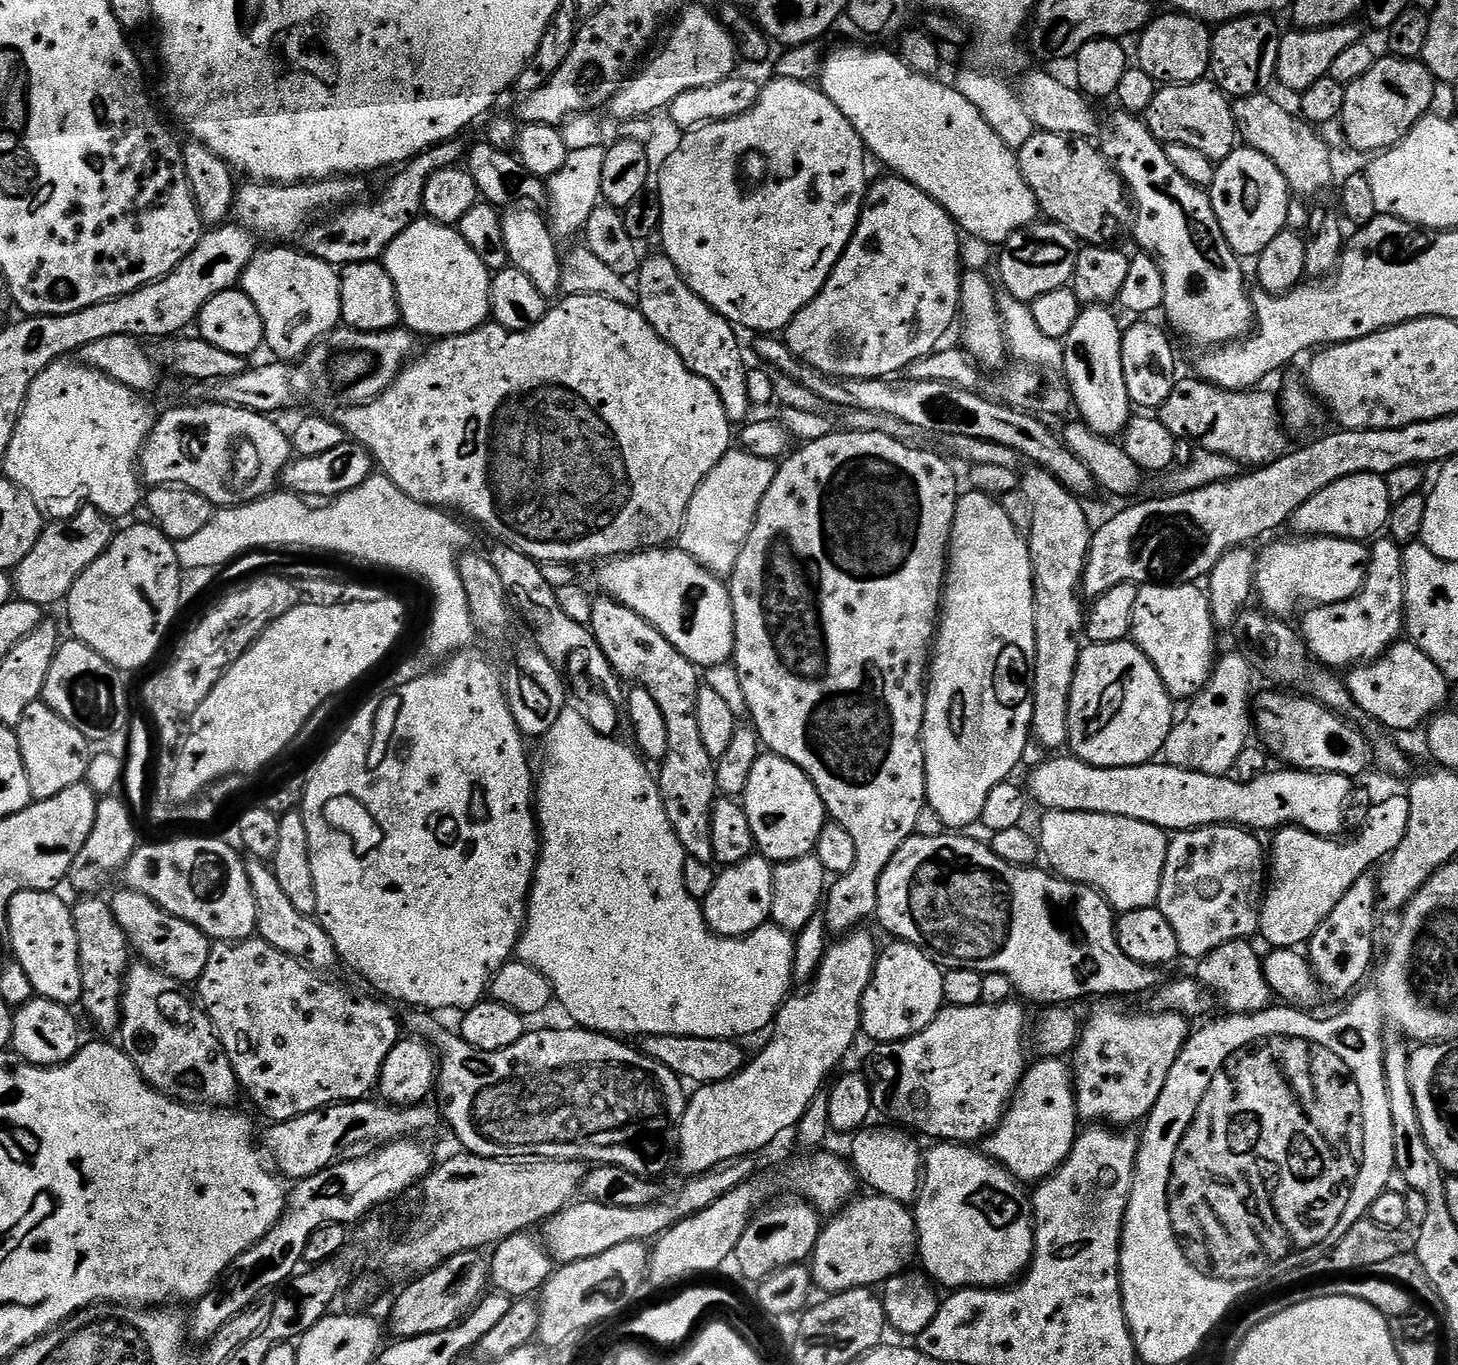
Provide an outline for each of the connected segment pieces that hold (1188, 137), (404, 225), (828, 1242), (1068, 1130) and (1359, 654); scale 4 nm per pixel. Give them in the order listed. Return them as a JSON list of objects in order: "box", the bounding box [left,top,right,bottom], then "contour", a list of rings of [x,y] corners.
[{"box":[1142,78,1238,162],"contour":[[[1205,78],[1189,84],[1166,84],[1157,87],[1154,102],[1142,113],[1142,119],[1148,125],[1150,134],[1161,144],[1177,144],[1178,146],[1191,146],[1201,154],[1206,154],[1214,162],[1225,160],[1238,146],[1238,133],[1234,114],[1232,113],[1233,101],[1225,96],[1224,91],[1211,79]]]},{"box":[303,139,466,266],"contour":[[[463,139],[444,140],[435,144],[427,152],[416,156],[407,166],[401,167],[400,172],[384,188],[380,200],[373,204],[353,202],[313,223],[303,233],[303,251],[309,256],[316,256],[320,260],[333,266],[347,266],[350,264],[370,264],[379,261],[384,251],[416,220],[421,219],[424,207],[424,191],[426,182],[438,170],[459,165],[466,156],[466,144]]]},{"box":[810,1195,917,1294],"contour":[[[866,1195],[853,1199],[820,1229],[810,1267],[813,1285],[824,1294],[883,1285],[891,1276],[905,1271],[917,1255],[915,1215],[890,1197]]]},{"box":[986,1058,1078,1186],"contour":[[[1060,1058],[1037,1061],[1025,1071],[999,1128],[986,1140],[987,1155],[1000,1161],[1017,1180],[1028,1186],[1053,1176],[1063,1166],[1078,1135],[1074,1077],[1069,1065]]]},{"box":[1303,538,1404,670],"contour":[[[1383,538],[1370,548],[1368,561],[1368,577],[1365,585],[1360,589],[1357,597],[1343,600],[1337,604],[1321,604],[1315,609],[1312,616],[1312,632],[1303,633],[1304,643],[1308,645],[1308,651],[1321,665],[1333,670],[1351,669],[1365,662],[1371,662],[1384,655],[1384,651],[1391,644],[1401,639],[1404,627],[1404,576],[1401,545],[1391,538]]]}]

